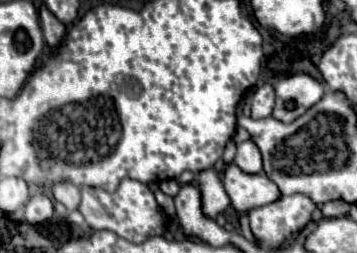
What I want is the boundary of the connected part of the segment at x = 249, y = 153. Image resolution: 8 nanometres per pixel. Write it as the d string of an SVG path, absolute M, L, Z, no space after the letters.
M244 141L236 145L234 165L238 165L244 173L264 173L262 171L262 157L258 147L252 141Z

